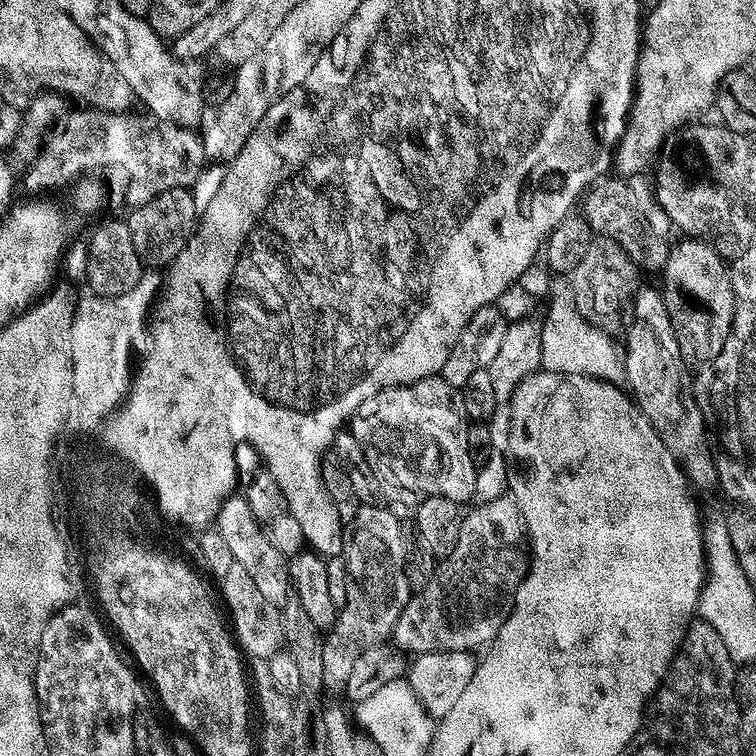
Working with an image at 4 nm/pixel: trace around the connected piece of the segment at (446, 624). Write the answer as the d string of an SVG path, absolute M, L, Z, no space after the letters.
M505 494L498 498L494 498L493 501L481 503L477 505L478 507L474 512L470 513L468 516L465 515L460 522L460 537L458 538L458 546L454 546L454 550L449 554L447 560L443 561L433 571L432 581L430 586L426 586L426 590L419 594L413 595L408 601L408 605L402 610L402 614L398 618L398 622L394 626L392 635L390 637L391 643L393 644L401 653L409 654L421 654L426 652L440 652L440 651L469 651L476 650L479 644L484 644L483 646L488 646L495 641L496 636L500 632L500 627L506 622L506 618L511 614L513 606L516 604L516 594L515 591L520 586L520 581L524 579L528 565L530 563L530 552L526 547L526 529L524 526L524 519L520 513L520 508L516 504L515 500L512 499L511 495Z

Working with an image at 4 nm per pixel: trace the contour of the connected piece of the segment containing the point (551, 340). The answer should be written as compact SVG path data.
M556 296L548 313L542 316L541 362L545 372L561 372L565 377L589 376L592 380L605 380L617 386L625 383L624 358L616 349L613 337L591 323L580 311L575 299Z

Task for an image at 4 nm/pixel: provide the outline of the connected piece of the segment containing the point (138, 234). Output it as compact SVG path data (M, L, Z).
M178 188L160 192L146 204L139 205L126 216L130 228L131 241L138 258L148 270L164 270L174 263L178 254L192 239L198 223L198 213L194 198L188 188Z

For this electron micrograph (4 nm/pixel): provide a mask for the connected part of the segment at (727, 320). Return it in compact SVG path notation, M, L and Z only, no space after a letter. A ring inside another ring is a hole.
M694 238L682 239L686 240L678 241L664 260L662 295L681 359L687 369L694 370L698 366L711 365L721 353L732 329L734 300L729 269L712 244L690 240Z

